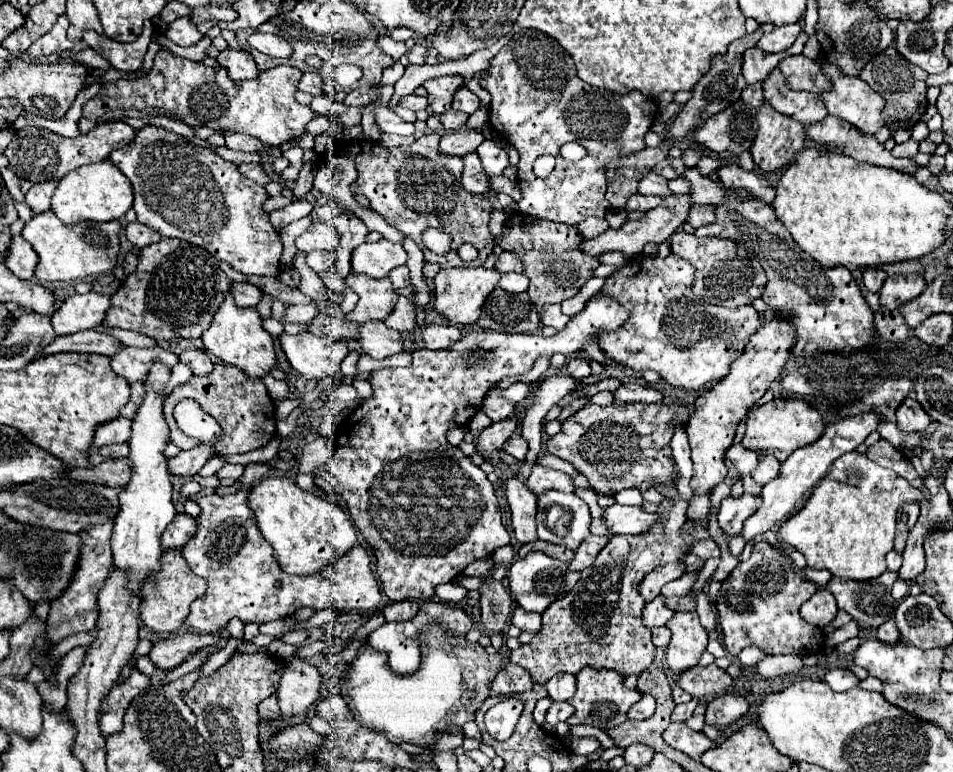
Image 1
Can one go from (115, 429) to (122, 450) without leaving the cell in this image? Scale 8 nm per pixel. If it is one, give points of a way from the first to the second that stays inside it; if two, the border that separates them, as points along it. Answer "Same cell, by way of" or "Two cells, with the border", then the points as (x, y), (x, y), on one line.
Two cells, with the border (98, 449), (109, 445), (129, 443)

